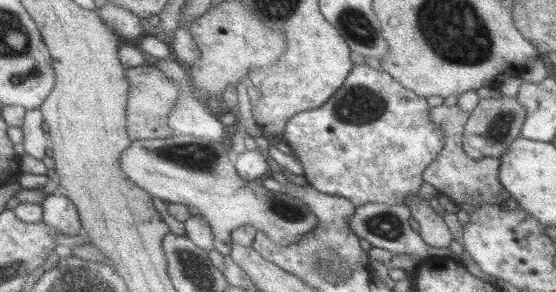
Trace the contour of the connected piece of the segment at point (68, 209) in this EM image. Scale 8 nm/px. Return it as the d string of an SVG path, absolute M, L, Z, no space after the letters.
M64 193L49 194L39 203L43 209L43 221L58 228L61 235L82 234L79 211L74 202Z

